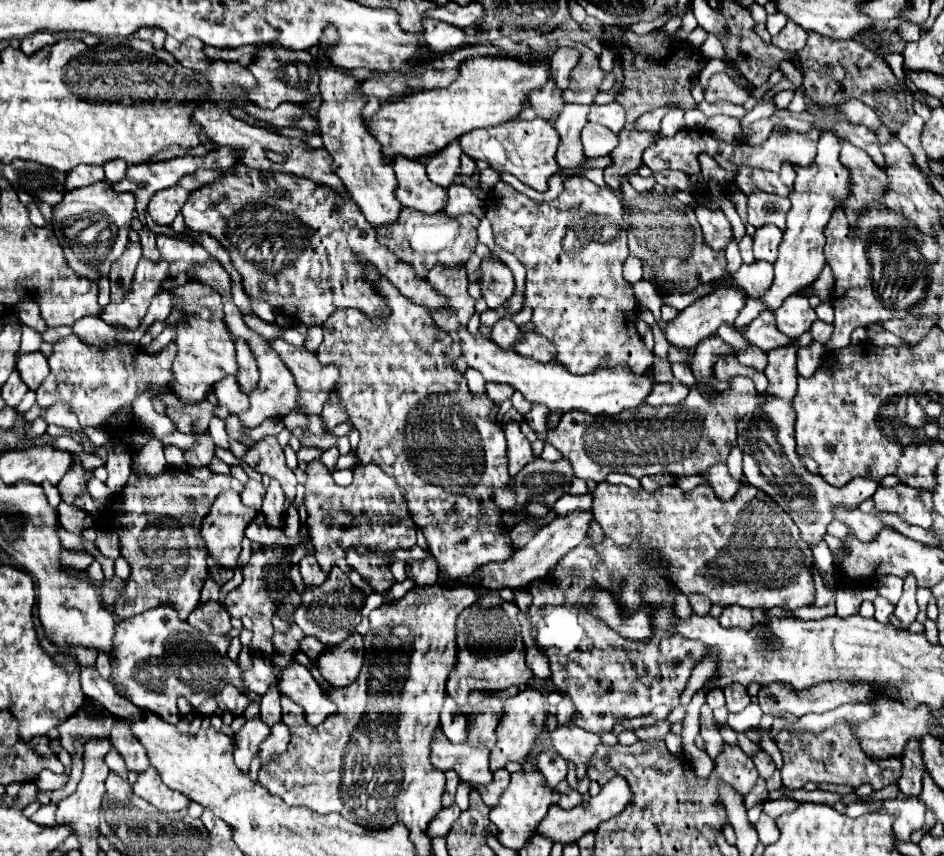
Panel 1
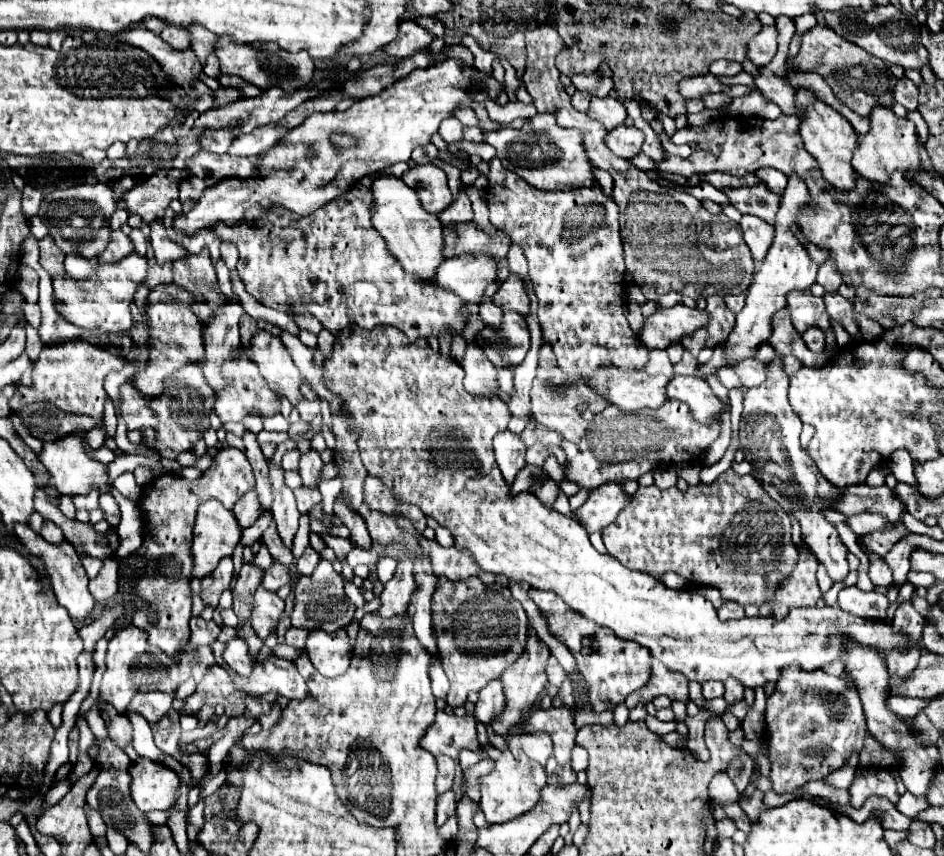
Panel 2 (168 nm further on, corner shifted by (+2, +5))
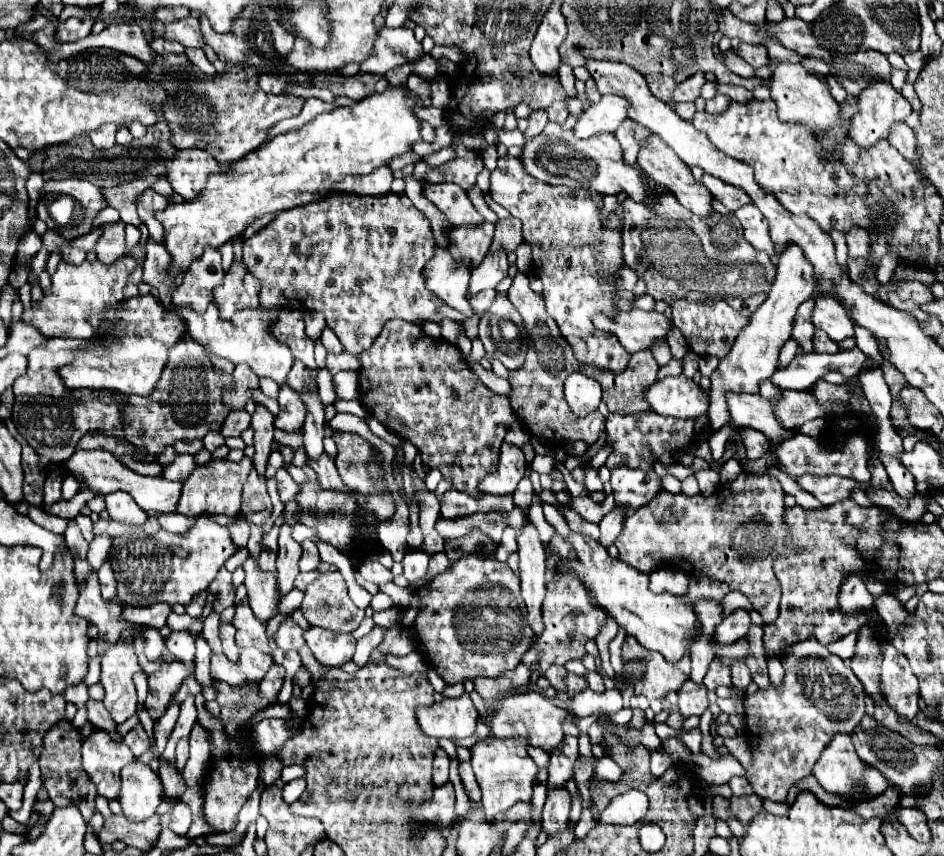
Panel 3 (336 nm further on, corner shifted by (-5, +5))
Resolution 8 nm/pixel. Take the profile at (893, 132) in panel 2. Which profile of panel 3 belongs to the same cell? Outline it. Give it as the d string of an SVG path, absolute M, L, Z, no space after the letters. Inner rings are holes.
M870 79L868 87L862 91L862 95L858 97L858 115L852 117L852 129L850 129L850 139L860 145L862 149L868 149L872 145L876 145L880 139L888 139L892 125L896 123L904 123L904 119L912 113L910 103L894 91L894 87L886 81L886 79Z

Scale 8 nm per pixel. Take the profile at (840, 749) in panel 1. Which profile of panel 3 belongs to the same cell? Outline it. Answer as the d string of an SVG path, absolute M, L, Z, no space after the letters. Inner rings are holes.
M816 639L800 641L794 647L790 647L786 651L786 657L782 659L782 665L786 669L786 675L780 687L770 685L768 689L758 689L756 695L744 697L746 723L748 723L746 737L754 753L754 763L746 771L746 779L752 783L756 795L764 799L772 799L772 801L786 801L788 789L800 779L810 775L816 761L820 759L820 753L832 741L832 737L838 733L852 735L854 729L860 725L862 717L866 715L864 693L860 689L862 685L858 683L856 675L850 671L848 665L844 665L840 657L828 653L826 647L820 645ZM842 677L852 677L852 685L850 683L846 685Z

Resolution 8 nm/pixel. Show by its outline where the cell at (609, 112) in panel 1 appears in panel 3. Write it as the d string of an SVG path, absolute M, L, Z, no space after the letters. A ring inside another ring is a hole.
M602 95L596 105L590 105L578 119L574 135L588 139L596 133L614 133L618 125L628 117L628 101L618 95Z

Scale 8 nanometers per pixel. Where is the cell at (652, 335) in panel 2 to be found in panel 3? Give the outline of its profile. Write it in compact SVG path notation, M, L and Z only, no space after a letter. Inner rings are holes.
M634 309L630 313L620 311L616 319L610 319L608 315L594 315L592 321L600 331L616 335L628 353L652 349L654 341L666 339L672 327L664 313L642 309Z

